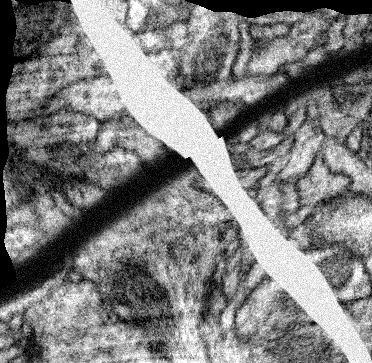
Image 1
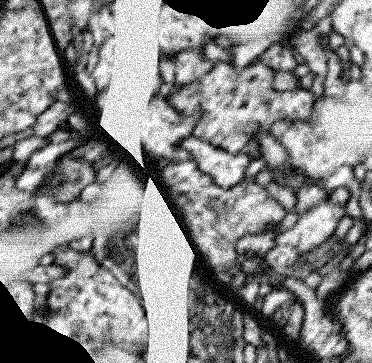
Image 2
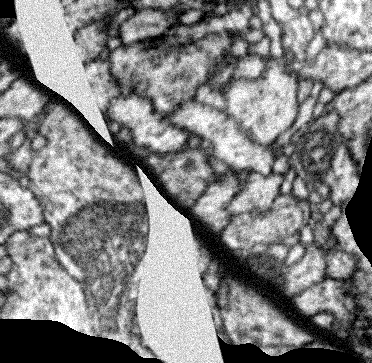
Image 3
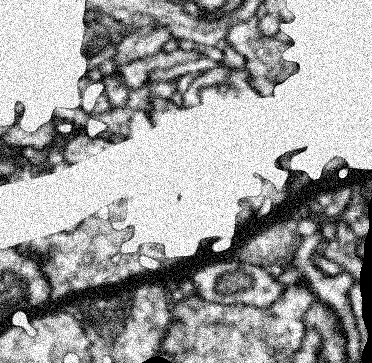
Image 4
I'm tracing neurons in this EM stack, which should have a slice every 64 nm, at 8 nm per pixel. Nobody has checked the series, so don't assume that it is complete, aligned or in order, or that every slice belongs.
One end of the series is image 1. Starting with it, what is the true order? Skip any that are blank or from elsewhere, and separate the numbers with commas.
1, 4, 3, 2

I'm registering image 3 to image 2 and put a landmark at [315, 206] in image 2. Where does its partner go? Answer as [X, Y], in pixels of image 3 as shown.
[257, 175]

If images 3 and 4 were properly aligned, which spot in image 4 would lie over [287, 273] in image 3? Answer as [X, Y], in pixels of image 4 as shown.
[280, 285]

